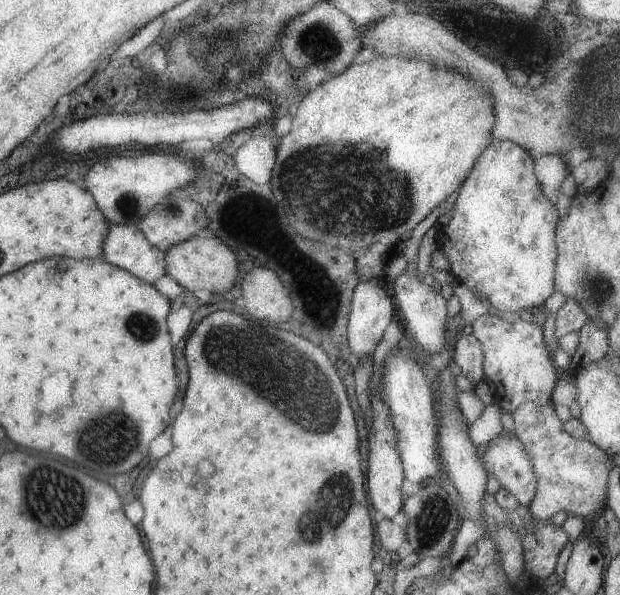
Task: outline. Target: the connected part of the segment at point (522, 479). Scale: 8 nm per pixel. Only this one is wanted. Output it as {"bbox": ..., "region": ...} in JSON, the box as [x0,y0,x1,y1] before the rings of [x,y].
{"bbox":[484,430,537,506],"region":[[[502,430],[484,456],[485,469],[494,477],[508,494],[512,494],[521,506],[530,506],[537,492],[532,458],[522,446],[524,442],[516,432]]]}

